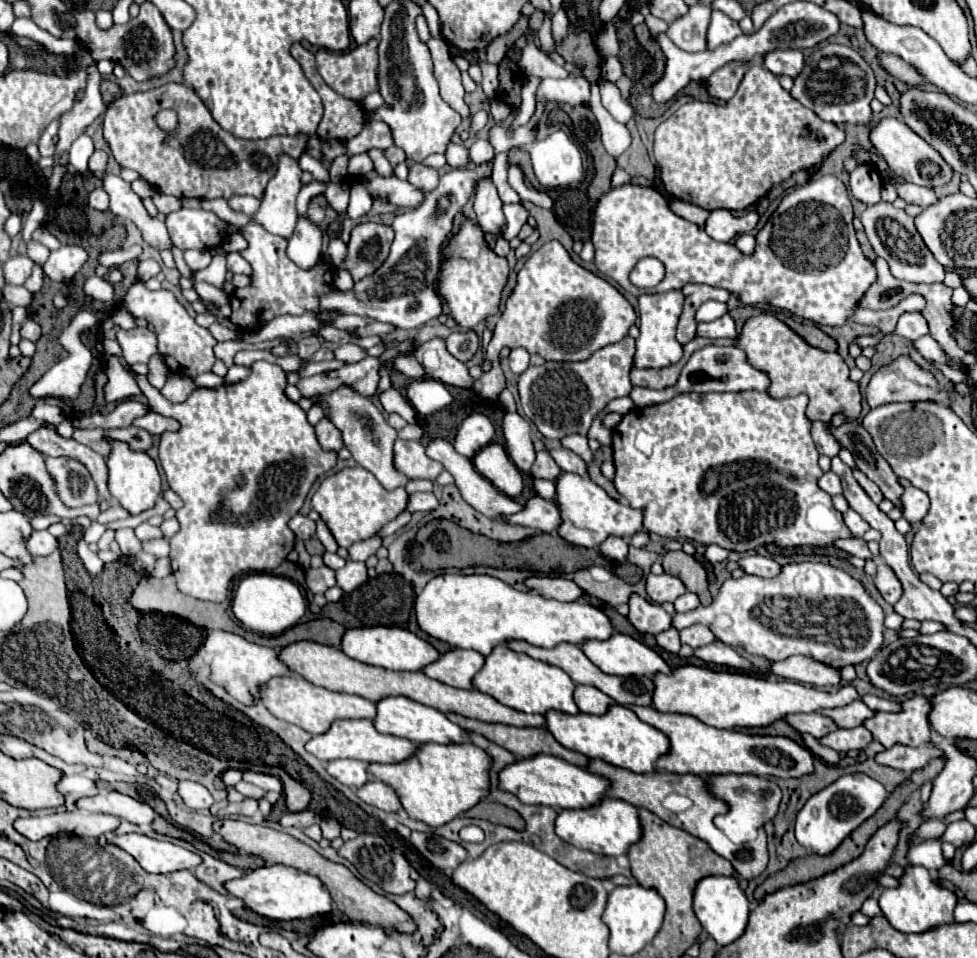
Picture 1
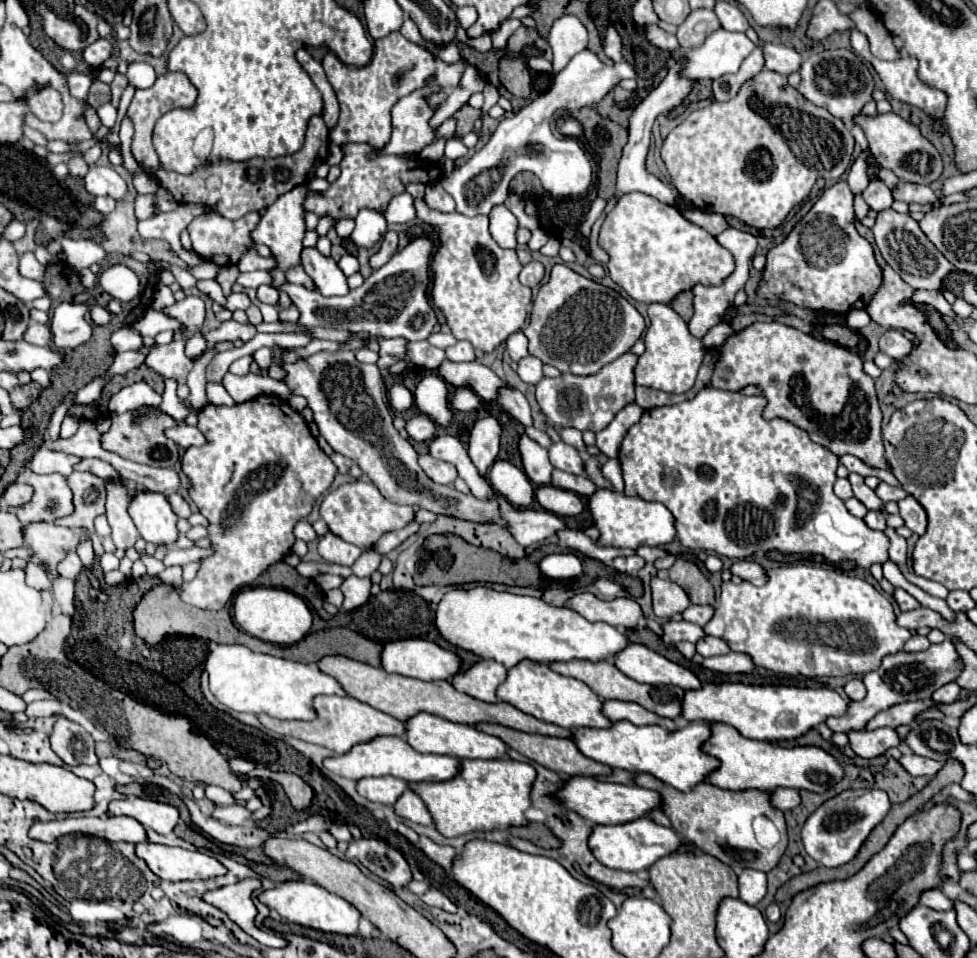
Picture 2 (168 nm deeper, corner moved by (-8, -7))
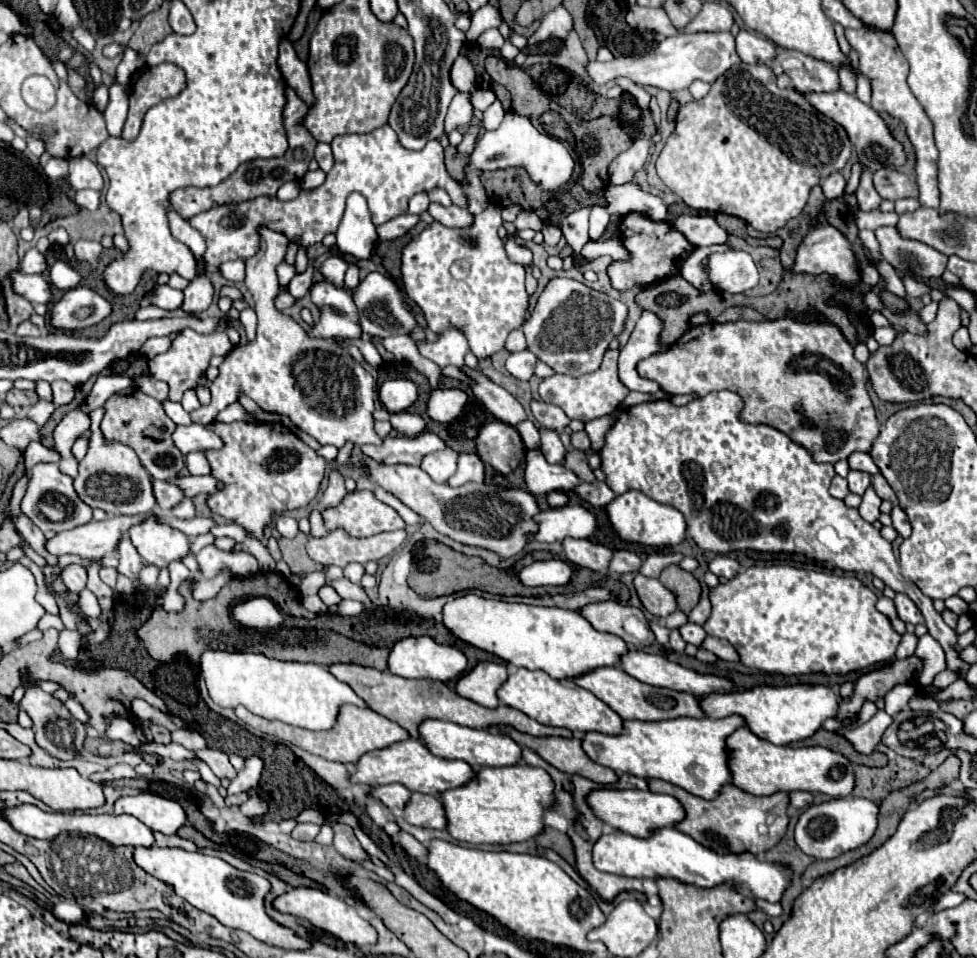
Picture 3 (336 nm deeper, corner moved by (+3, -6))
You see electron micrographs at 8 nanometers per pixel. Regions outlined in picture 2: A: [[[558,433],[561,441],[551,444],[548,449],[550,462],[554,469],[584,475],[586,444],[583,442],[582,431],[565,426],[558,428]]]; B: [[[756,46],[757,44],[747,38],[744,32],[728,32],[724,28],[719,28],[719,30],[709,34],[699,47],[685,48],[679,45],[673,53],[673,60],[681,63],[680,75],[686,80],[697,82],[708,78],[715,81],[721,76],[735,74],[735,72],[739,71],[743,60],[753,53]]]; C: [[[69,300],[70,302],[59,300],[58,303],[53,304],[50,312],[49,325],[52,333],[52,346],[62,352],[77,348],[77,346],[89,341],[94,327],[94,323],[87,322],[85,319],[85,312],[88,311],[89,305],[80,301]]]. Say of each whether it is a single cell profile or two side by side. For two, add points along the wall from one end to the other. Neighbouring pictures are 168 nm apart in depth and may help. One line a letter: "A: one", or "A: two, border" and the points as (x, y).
A: two, border (561, 441), (572, 445), (583, 454)
B: one
C: one

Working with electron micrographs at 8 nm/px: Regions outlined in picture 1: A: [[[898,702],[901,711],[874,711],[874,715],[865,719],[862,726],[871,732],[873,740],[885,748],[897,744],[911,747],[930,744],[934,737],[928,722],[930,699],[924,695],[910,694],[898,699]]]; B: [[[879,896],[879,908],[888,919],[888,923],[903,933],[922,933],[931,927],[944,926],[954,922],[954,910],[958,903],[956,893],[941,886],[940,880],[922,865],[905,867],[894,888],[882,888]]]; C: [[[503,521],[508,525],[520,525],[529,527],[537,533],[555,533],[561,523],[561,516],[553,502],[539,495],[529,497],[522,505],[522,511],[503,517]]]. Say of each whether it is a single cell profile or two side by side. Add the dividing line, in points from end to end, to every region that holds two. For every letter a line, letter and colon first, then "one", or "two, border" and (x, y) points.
A: one
B: one
C: one

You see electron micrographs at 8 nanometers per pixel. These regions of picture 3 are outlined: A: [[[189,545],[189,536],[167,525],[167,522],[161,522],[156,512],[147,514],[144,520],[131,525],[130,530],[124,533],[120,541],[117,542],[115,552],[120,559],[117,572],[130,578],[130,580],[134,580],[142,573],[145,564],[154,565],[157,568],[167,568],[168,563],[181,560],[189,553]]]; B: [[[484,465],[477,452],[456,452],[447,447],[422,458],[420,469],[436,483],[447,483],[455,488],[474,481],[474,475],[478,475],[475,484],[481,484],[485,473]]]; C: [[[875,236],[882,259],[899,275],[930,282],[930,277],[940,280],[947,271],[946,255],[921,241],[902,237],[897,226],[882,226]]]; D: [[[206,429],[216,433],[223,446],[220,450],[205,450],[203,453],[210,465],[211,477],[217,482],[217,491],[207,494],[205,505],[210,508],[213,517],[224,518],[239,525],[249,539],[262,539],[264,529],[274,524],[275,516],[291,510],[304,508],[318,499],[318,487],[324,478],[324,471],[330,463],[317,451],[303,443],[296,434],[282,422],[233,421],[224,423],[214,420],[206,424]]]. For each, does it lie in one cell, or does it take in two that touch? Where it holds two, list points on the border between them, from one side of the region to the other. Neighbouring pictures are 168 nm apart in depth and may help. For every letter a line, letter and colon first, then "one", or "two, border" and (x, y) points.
A: two, border (128, 533), (131, 543), (145, 563)
B: two, border (459, 452), (456, 458), (455, 471), (447, 479), (447, 482)
C: one
D: one

